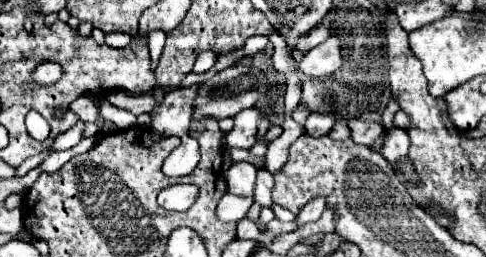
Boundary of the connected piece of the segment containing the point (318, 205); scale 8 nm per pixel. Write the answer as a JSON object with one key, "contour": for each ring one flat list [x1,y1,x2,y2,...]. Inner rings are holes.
{"contour":[[318,197,318,199,314,199,314,201,310,201,310,203,306,203,306,205,304,205,304,209,302,209,302,211,296,215,296,219,294,219,296,227,306,225,308,221,316,221,316,219,322,215,324,207,326,207,326,201,322,201,320,197]]}

